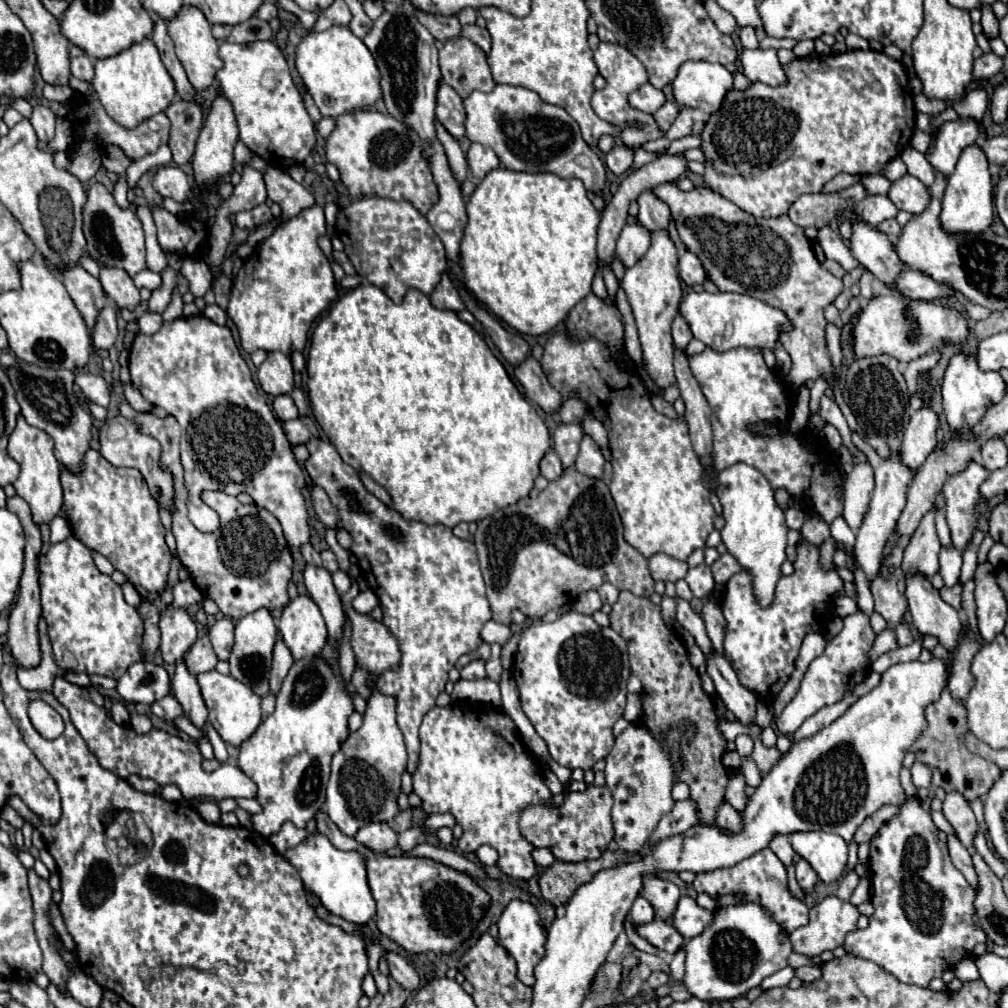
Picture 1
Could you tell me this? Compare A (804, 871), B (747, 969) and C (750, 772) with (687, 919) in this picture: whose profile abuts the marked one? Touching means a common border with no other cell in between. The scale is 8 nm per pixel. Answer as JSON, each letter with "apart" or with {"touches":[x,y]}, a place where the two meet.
{"A":"apart","B":{"touches":[704,929]},"C":"apart"}

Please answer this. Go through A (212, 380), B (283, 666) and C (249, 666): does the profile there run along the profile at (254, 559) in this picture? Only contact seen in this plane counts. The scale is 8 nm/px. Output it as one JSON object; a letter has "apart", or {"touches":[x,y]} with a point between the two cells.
{"A":{"touches":[184,481]},"B":"apart","C":{"touches":[254,611]}}

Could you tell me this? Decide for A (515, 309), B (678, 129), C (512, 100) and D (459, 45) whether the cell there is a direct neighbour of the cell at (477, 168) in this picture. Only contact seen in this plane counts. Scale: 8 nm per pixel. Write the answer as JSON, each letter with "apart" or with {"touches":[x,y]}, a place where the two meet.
{"A":{"touches":[489,172]},"B":"apart","C":{"touches":[491,149]},"D":"apart"}

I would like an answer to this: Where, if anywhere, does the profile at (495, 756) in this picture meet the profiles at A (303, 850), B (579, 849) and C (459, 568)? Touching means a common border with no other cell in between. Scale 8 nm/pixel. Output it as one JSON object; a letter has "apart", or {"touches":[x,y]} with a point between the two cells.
{"A":"apart","B":{"touches":[518,819]},"C":{"touches":[419,737]}}

